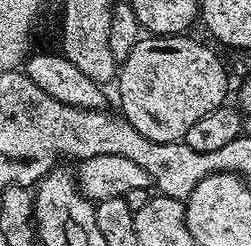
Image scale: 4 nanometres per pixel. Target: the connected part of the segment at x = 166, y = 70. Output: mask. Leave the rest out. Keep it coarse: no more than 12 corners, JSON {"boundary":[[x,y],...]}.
{"boundary":[[191,34],[141,37],[118,67],[125,119],[179,143],[225,106],[228,71]]}

